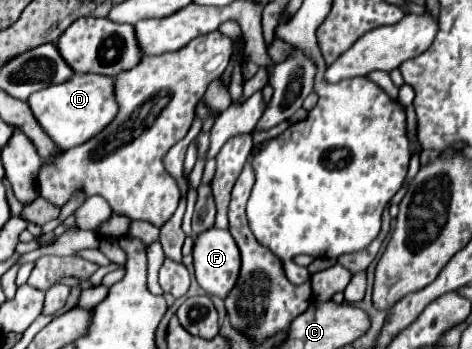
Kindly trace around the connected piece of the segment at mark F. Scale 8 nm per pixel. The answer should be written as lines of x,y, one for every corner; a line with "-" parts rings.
208,229
194,239
194,275
208,293
224,299
240,271
240,251
226,229

